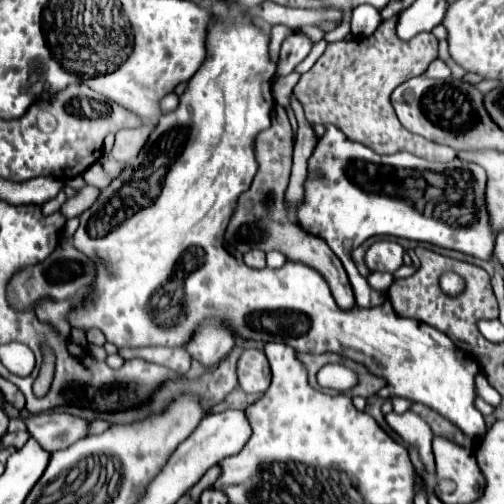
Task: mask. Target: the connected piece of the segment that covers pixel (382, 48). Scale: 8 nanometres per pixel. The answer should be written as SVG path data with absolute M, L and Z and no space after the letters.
M398 14L382 22L372 36L328 44L316 64L300 76L298 84L294 86L294 94L300 100L310 124L320 124L320 120L332 122L350 140L366 144L378 154L394 154L404 150L420 158L450 162L456 158L456 150L408 132L398 122L390 104L390 94L398 84L412 76L424 74L430 62L438 58L438 40L432 32L418 34L404 42L402 38L396 38L396 24Z

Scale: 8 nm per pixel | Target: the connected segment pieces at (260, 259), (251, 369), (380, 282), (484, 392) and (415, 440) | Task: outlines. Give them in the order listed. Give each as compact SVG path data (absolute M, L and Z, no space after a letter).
M250 250L244 254L244 262L250 266L250 268L264 268L266 266L266 260L264 260L264 252L262 250Z
M246 348L236 364L238 384L248 394L262 394L270 386L268 358L258 348Z
M372 272L368 276L368 284L380 292L386 292L390 288L390 284L394 282L394 274L390 272Z
M482 374L476 376L476 394L478 394L480 398L484 398L484 400L486 400L488 404L492 404L492 406L498 406L500 400L502 400L502 396L500 396L492 386L488 386L488 382L486 382L486 378L484 378Z
M410 410L404 414L386 414L388 426L408 444L408 448L414 448L420 454L420 462L424 464L424 470L428 474L436 474L434 454L432 454L432 430L428 430L428 424Z

